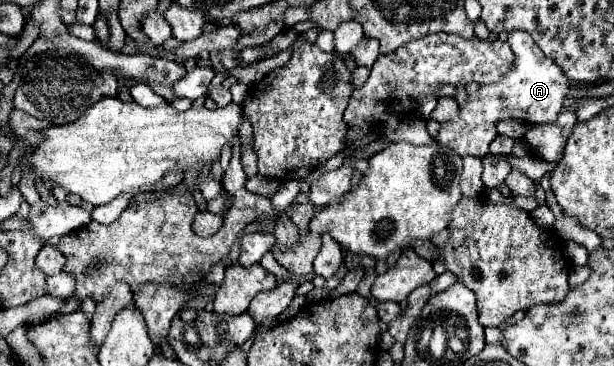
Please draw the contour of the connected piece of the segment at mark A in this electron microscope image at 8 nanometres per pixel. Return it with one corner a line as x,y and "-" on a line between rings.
512,31
508,39
510,47
516,53
514,67
506,77
502,77
496,85
482,85
478,93
468,97
468,105
460,107
460,115
456,121
442,123
438,133
438,141
450,149
454,149
460,157
484,157
488,153
490,141
494,141
496,123
500,119
518,117
526,123
554,123
556,115
564,107
564,97
570,93
570,79
562,73
562,69
548,59
538,45
534,45
532,37
524,31

